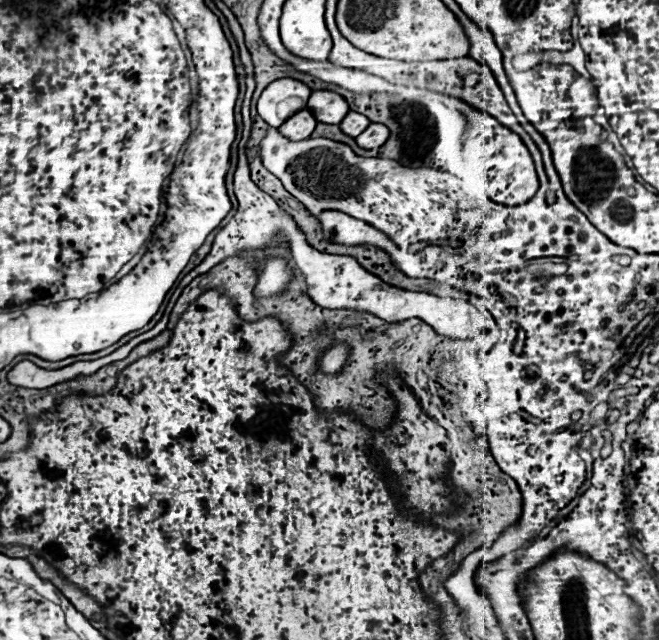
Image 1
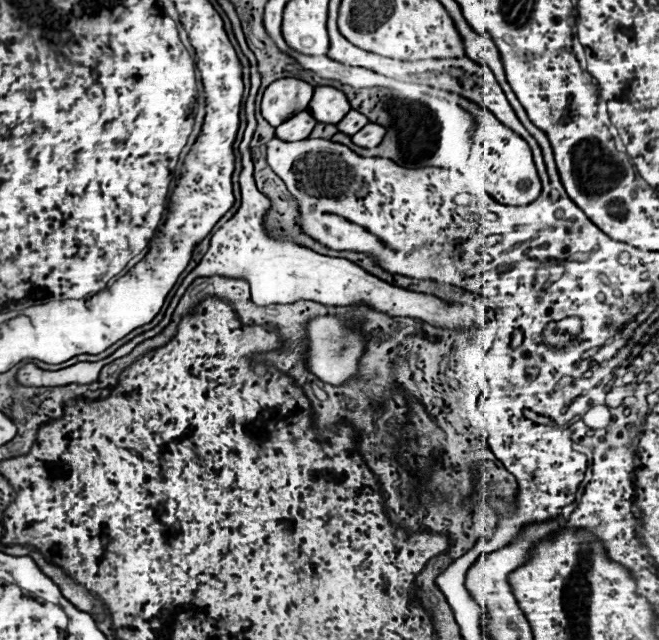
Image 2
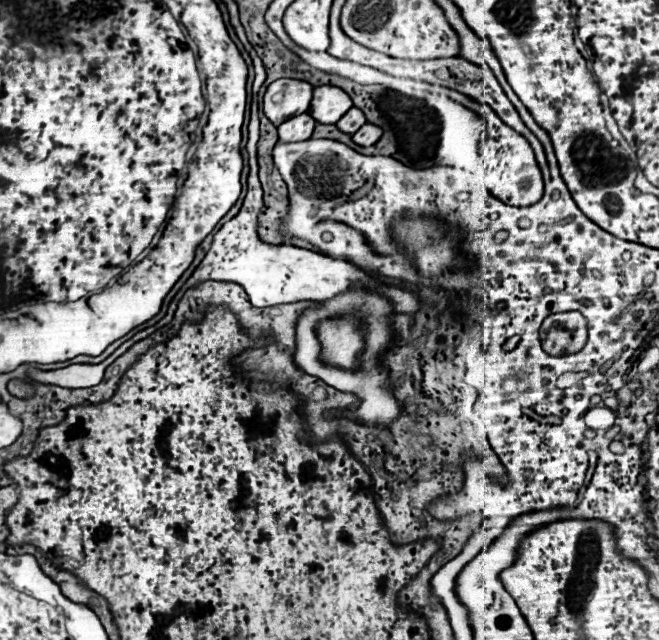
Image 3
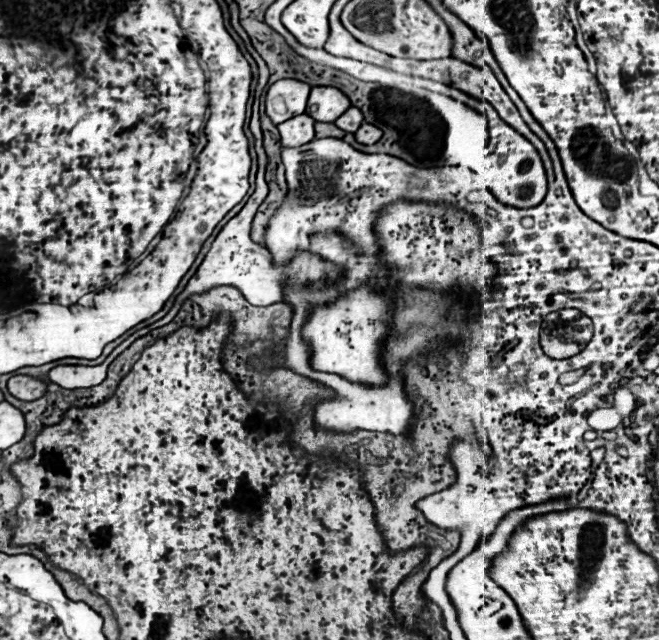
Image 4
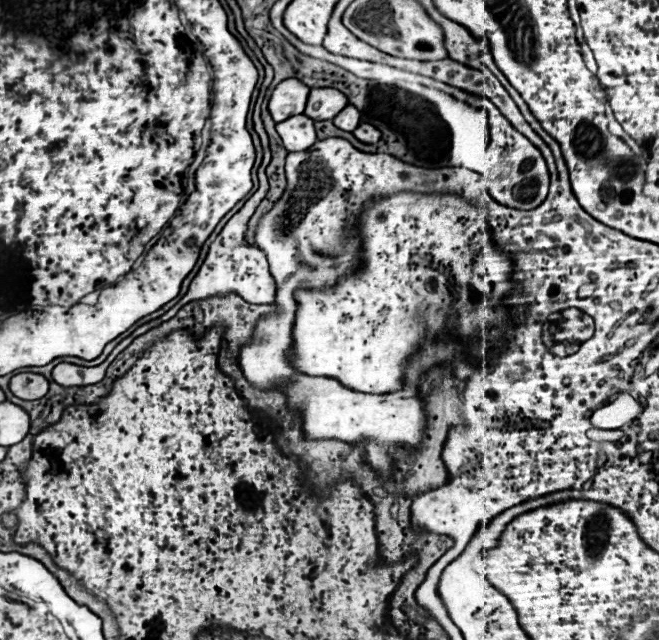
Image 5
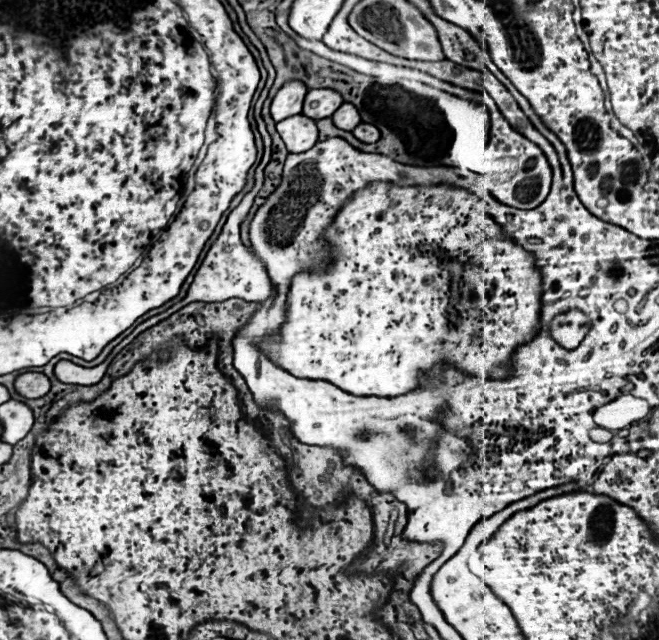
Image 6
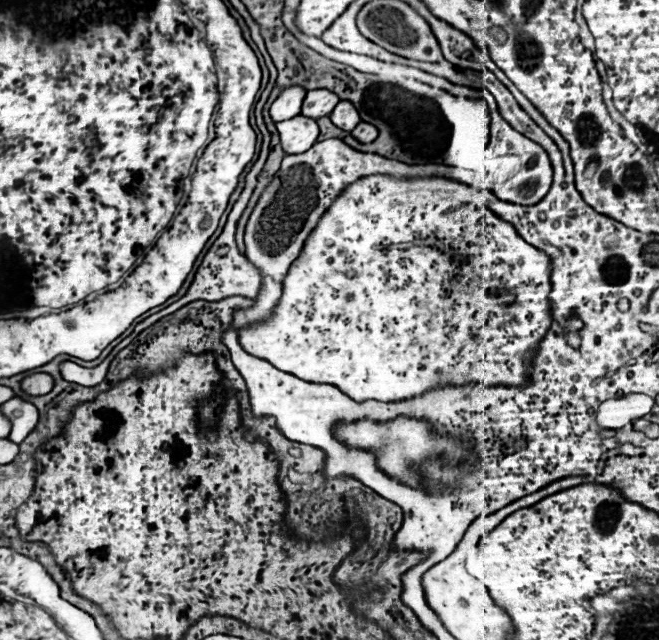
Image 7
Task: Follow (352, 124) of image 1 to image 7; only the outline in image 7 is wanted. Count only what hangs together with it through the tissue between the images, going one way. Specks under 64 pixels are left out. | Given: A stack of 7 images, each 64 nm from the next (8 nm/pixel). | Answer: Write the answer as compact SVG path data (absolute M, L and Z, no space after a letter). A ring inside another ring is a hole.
M346 100L338 102L338 108L334 108L334 112L330 114L330 120L334 122L334 126L338 126L346 132L352 132L360 124L360 116L358 116L356 108Z

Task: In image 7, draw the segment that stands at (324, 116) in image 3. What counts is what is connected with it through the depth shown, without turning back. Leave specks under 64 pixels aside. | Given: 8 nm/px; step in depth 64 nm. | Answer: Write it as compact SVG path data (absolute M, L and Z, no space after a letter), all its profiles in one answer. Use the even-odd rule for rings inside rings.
M314 90L314 92L308 92L306 98L304 98L304 104L302 104L302 116L308 116L308 118L322 118L322 116L328 116L336 104L340 102L338 96L334 96L334 92L326 92L326 90Z

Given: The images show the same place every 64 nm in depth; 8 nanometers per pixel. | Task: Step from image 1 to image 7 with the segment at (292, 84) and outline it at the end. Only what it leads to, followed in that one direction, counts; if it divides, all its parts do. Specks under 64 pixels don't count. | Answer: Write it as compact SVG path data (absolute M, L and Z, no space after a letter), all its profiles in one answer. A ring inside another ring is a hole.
M298 86L282 90L282 94L276 98L276 102L270 108L272 120L274 122L284 122L284 120L290 120L290 118L298 116L304 96L306 96L306 90L302 90Z

